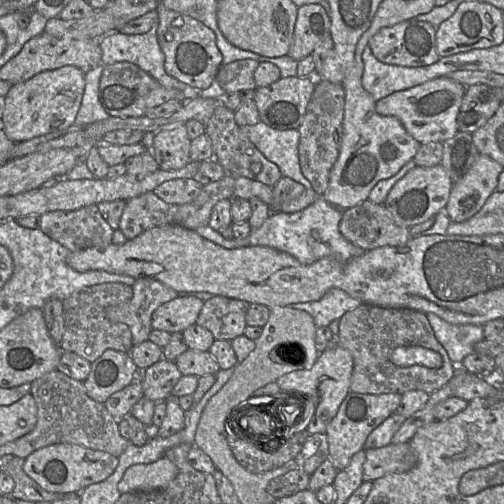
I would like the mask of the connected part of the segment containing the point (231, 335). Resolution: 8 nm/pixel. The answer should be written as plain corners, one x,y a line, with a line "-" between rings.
220,295
206,300
196,323
208,329
216,340
232,341
244,334
250,303

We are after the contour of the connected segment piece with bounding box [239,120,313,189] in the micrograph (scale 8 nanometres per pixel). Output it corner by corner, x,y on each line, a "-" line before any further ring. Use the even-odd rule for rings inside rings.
261,120
254,125
239,126
256,148
271,162
275,163
283,176
313,188
303,175
298,155
300,134
298,129
279,130

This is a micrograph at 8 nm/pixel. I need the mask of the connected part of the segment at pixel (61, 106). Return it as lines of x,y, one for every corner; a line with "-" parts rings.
73,65
40,72
11,87
5,96
2,116
8,139
21,143
32,138
64,130
74,124
82,103
85,73

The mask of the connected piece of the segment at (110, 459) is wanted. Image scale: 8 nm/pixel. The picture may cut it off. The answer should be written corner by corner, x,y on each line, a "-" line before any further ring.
59,443
32,452
25,458
23,470
49,492
80,494
86,487
106,480
118,464
119,459
109,453
76,444

